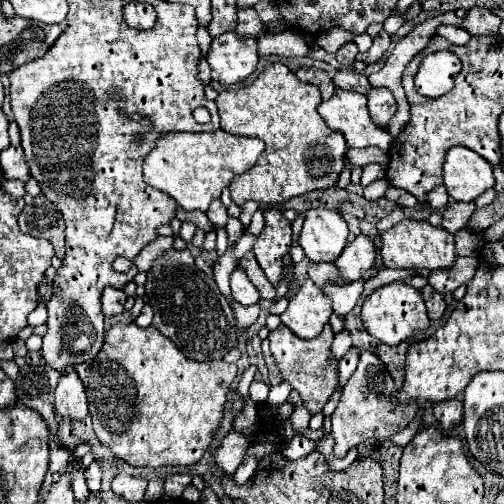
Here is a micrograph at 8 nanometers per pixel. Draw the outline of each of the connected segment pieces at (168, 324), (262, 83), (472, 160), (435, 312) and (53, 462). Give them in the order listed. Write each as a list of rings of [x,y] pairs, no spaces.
[[[168,250],[152,262],[146,280],[146,296],[154,308],[152,326],[168,336],[188,358],[222,360],[238,342],[232,300],[226,298],[216,282],[196,268],[190,250]]]
[[[270,64],[246,88],[222,90],[216,98],[220,112],[220,128],[230,134],[254,136],[266,142],[266,150],[258,162],[232,178],[228,190],[232,200],[242,206],[246,200],[282,204],[294,196],[324,190],[338,182],[344,168],[344,136],[332,132],[316,112],[320,90],[300,82],[284,64]]]
[[[452,146],[444,162],[444,184],[448,196],[458,202],[472,202],[494,186],[492,166],[464,146]]]
[[[432,290],[432,294],[430,294],[430,298],[424,298],[424,302],[426,302],[426,310],[428,310],[428,316],[430,318],[440,318],[442,314],[444,314],[444,310],[446,310],[446,302],[444,302],[444,296],[440,294],[440,292],[436,292],[436,290]]]
[[[58,446],[50,448],[50,468],[48,470],[52,474],[60,474],[72,458],[74,458],[74,454],[70,450],[64,450],[64,448],[58,448]]]

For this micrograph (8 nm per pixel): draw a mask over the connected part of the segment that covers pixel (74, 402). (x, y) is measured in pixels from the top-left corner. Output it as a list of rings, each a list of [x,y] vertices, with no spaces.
[[[74,370],[62,374],[56,390],[54,390],[54,408],[60,418],[84,420],[88,416],[86,392],[82,380]]]

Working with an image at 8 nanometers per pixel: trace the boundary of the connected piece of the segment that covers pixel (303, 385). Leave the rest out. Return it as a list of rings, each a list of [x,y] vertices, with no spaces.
[[[280,324],[276,330],[272,330],[268,336],[272,358],[282,374],[282,380],[300,392],[304,408],[312,415],[322,412],[338,384],[338,362],[330,360],[332,338],[334,338],[334,330],[330,324],[326,324],[324,330],[314,340],[300,340],[283,324]]]

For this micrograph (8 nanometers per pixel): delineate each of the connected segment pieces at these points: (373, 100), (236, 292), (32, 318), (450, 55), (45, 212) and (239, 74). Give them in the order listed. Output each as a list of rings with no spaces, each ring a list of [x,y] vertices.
[[[374,88],[368,94],[368,108],[370,108],[370,118],[378,128],[388,130],[390,128],[390,120],[396,114],[396,100],[392,96],[392,92],[388,92],[386,88]]]
[[[234,270],[230,276],[230,284],[232,284],[232,298],[242,304],[242,306],[250,306],[256,304],[260,294],[258,290],[252,286],[252,282],[248,280],[248,276],[244,276],[244,272]]]
[[[38,304],[30,314],[28,314],[28,326],[38,326],[46,322],[46,304]]]
[[[452,50],[428,54],[418,68],[416,90],[428,98],[442,96],[454,86],[454,78],[458,76],[460,68],[460,58]]]
[[[40,194],[30,206],[26,206],[18,218],[18,226],[24,234],[40,236],[52,242],[56,256],[64,258],[64,220],[60,210]]]
[[[226,32],[212,40],[208,50],[212,80],[232,86],[256,70],[258,46],[256,40],[240,38],[236,32]]]

